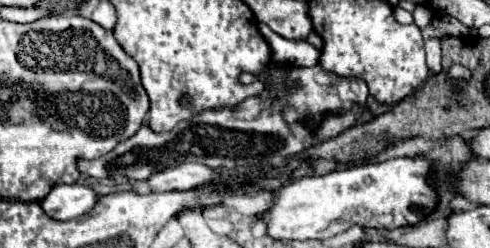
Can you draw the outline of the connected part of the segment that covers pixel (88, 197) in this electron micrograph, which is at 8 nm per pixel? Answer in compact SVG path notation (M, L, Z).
M72 183L72 185L52 187L50 195L46 195L46 199L42 199L40 203L46 215L50 215L50 219L70 221L88 213L94 207L96 199L98 197L90 187Z

